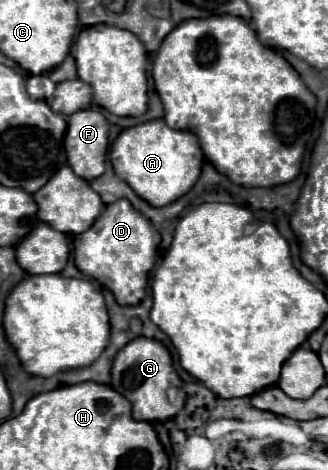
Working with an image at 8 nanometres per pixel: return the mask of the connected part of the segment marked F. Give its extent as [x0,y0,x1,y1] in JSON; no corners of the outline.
[65,110,109,180]

